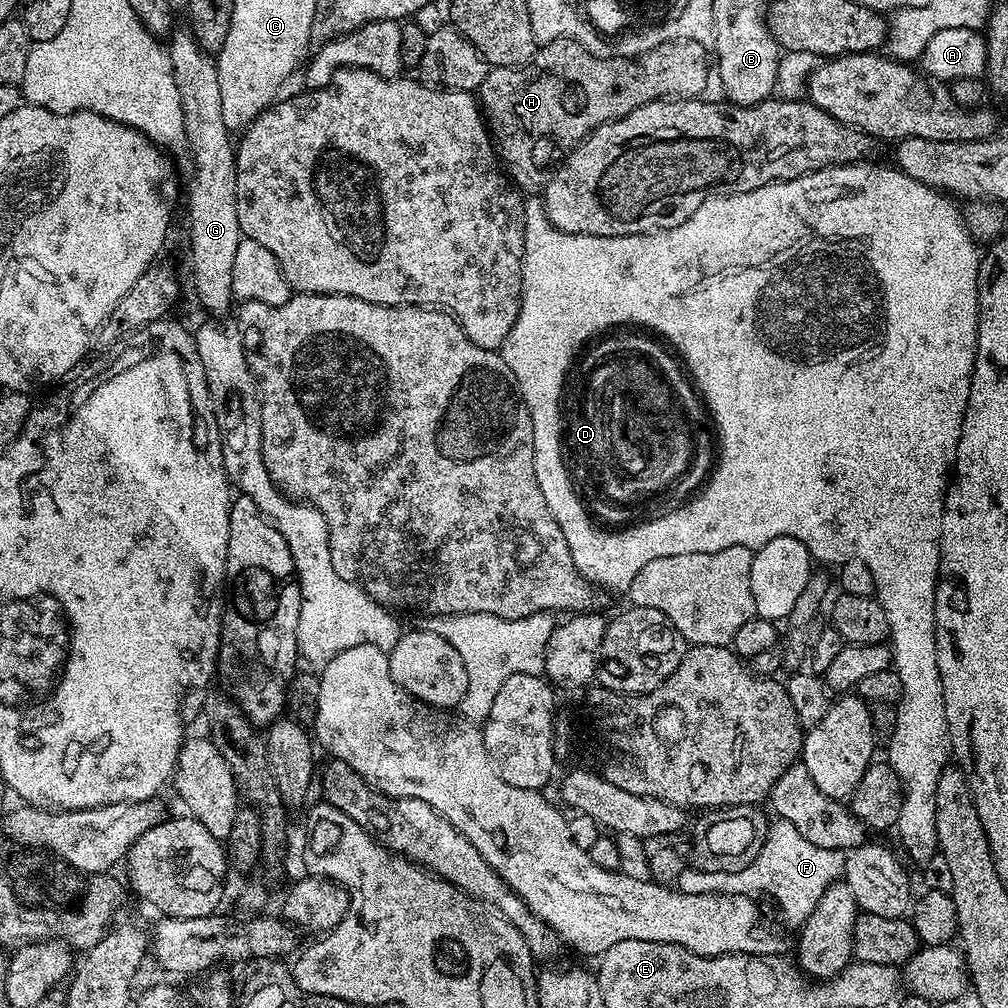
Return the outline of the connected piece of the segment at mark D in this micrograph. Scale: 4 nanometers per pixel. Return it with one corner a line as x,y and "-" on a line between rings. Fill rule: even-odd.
857,162
857,163
854,163
854,164
837,164
837,165
835,165
835,166
833,166
833,167
830,167
830,168
820,168
820,169
819,169
819,170
817,170
817,171
816,171
816,172
808,172
808,173
807,173
807,174
806,174
806,175
804,175
804,176
799,176
799,177
798,177
798,178
794,178
794,179
793,179
793,180
777,180
777,181
776,181
776,183
775,183
775,184
767,184
767,185
766,185
766,186
758,186
758,190
750,190
750,191
749,191
749,192
739,192
739,193
738,193
738,194
730,194
730,195
729,195
729,196
711,196
711,197
710,197
710,199
708,199
708,200
703,200
703,201
702,201
702,202
701,202
701,203
700,203
700,204
699,204
699,206
697,206
697,208
695,208
695,209
694,209
694,210
693,210
693,211
692,211
692,212
690,212
690,213
687,213
687,215
685,215
685,217
684,217
684,220
683,220
683,222
682,222
682,223
681,223
681,224
679,224
679,225
678,225
678,226
674,226
674,227
673,227
673,228
661,228
661,229
659,229
659,230
657,230
657,231
654,231
654,232
649,232
649,233
647,233
647,234
645,234
645,235
643,235
643,236
583,236
583,235
582,235
582,234
574,234
574,235
573,235
573,236
571,236
571,235
570,235
570,234
566,234
566,233
565,233
565,232
563,232
563,231
562,231
562,230
558,230
558,229
557,229
557,228
555,228
555,227
554,227
554,226
553,226
553,224
550,224
550,223
549,223
549,222
548,222
548,216
547,216
547,214
545,214
545,213
544,213
544,205
543,205
543,203
542,203
542,200
541,200
541,197
540,197
540,196
539,196
539,195
536,195
536,194
532,194
532,195
529,195
529,196
528,196
528,197
527,197
527,199
525,199
525,200
524,200
524,265
523,265
523,266
522,266
522,294
521,294
521,295
520,295
520,313
519,313
519,314
518,314
518,318
517,318
517,319
516,319
516,321
515,321
515,322
514,322
514,326
513,326
513,327
512,327
512,329
511,329
511,330
510,330
510,334
509,334
509,335
508,335
508,336
507,336
507,337
506,337
506,338
505,338
505,340
504,340
504,347
503,347
503,349
502,349
502,355
503,355
503,358
504,358
504,361
505,361
505,362
506,362
506,366
510,366
510,370
511,370
511,371
512,371
512,373
513,373
513,374
514,374
514,378
515,378
515,379
516,379
516,384
517,384
517,385
518,385
518,387
519,387
519,388
520,388
520,396
521,396
521,398
523,398
523,400
524,400
524,404
525,404
525,405
526,405
526,406
527,406
527,407
528,407
528,409
529,409
529,410
530,410
530,422
531,422
531,423
532,423
532,425
533,425
533,426
534,426
534,474
535,474
535,475
536,475
536,477
537,477
537,478
538,478
538,487
540,487
540,489
542,489
542,498
546,498
546,506
547,506
547,507
548,507
548,509
549,509
549,510
550,510
550,514
554,514
554,522
558,522
558,526
559,526
559,527
560,527
560,529
561,529
561,530
562,530
562,534
563,534
563,535
564,535
564,537
565,537
565,538
566,538
566,546
570,546
570,554
571,554
571,555
572,555
572,557
573,557
573,558
574,558
574,566
575,566
575,567
576,567
576,568
577,568
577,569
578,569
578,570
579,570
579,572
580,572
580,574
581,574
581,576
583,576
583,577
584,577
584,579
585,579
585,580
587,580
587,581
589,581
589,582
591,582
591,583
592,583
592,584
593,584
593,585
596,585
596,586
599,586
599,587
600,587
600,588
601,588
601,589
603,589
603,588
602,588
602,587
604,587
604,588
609,588
609,590
610,590
610,591
612,591
612,592
616,592
616,591
620,591
620,594
624,594
624,593
627,593
627,590
628,590
628,587
629,587
629,586
630,586
630,582
631,582
631,581
632,581
632,579
633,579
633,578
634,578
634,574
638,574
638,570
642,570
642,566
646,566
646,562
654,562
654,558
670,558
670,554
706,554
706,553
707,553
707,552
717,552
717,551
718,551
718,550
726,550
726,546
734,546
734,545
735,545
735,544
737,544
737,545
738,545
738,546
746,546
746,547
747,547
747,548
751,548
751,549
753,549
753,550
757,550
757,549
759,549
759,548
762,548
762,547
764,547
764,546
766,546
766,544
767,544
767,543
768,543
768,542
770,542
770,540
771,540
771,539
774,539
774,538
778,538
778,537
779,537
779,536
782,536
782,535
790,535
790,536
793,536
793,537
794,537
794,538
798,538
798,541
800,541
800,542
802,542
802,543
804,543
804,544
805,544
805,546
806,546
806,550
808,550
808,551
809,551
809,554
810,554
810,556
811,556
811,559
812,559
812,560
813,560
813,561
816,561
816,562
818,562
818,560
821,560
821,562
822,562
822,563
824,563
824,564
833,564
833,566
839,566
839,565
842,565
842,564
845,564
845,563
846,563
846,562
850,562
850,561
851,561
851,560
861,560
861,561
862,561
862,562
866,562
866,566
870,566
870,574
874,574
874,582
875,582
875,583
876,583
876,590
875,590
875,593
874,593
874,596
875,596
875,599
877,599
877,600
879,600
879,601
880,601
880,603
881,603
881,604
883,604
883,605
884,605
884,607
885,607
885,608
887,608
887,609
889,609
889,610
895,610
895,608
900,608
900,620
896,620
896,619
893,619
893,620
892,620
892,621
891,621
891,624
890,624
890,647
891,647
891,649
892,649
892,668
893,668
893,669
894,669
894,671
895,671
895,672
896,672
896,673
897,673
897,674
898,674
898,678
902,678
902,694
901,694
901,695
900,695
900,703
899,703
899,704
897,704
897,705
895,705
895,709
896,709
896,725
895,725
895,726
894,726
894,734
893,734
893,735
892,735
892,736
891,736
891,737
890,737
890,739
889,739
889,740
888,740
888,741
886,741
886,748
888,748
888,756
886,756
886,760
887,760
887,763
889,763
889,764
891,764
891,766
892,766
892,769
894,769
894,771
895,771
895,772
896,772
896,773
897,773
897,774
898,774
898,778
899,778
899,779
900,779
900,782
901,782
901,785
902,785
902,795
901,795
901,797
900,797
900,813
899,813
899,814
898,814
898,818
897,818
897,819
896,819
896,826
895,826
895,829
894,829
894,832
895,832
895,835
896,835
896,834
898,834
898,835
900,835
900,844
901,844
901,846
902,846
902,847
904,847
904,852
905,852
905,853
904,853
904,852
903,852
903,855
904,855
904,856
905,856
905,857
907,857
907,856
906,856
906,855
908,855
908,856
909,856
909,858
910,858
910,859
912,859
912,860
913,860
913,862
914,862
914,863
916,863
916,864
928,864
928,863
930,863
930,862
931,862
931,860
932,860
932,859
934,859
934,858
935,858
935,856
936,856
936,859
937,859
937,856
938,856
938,845
937,845
937,843
936,843
936,791
937,791
937,790
938,790
938,778
939,778
939,777
940,777
940,776
941,776
941,775
942,775
942,773
943,773
943,772
944,772
944,770
945,770
945,768
947,768
947,767
949,767
949,764
950,764
950,745
949,745
949,742
948,742
948,723
947,723
947,722
946,722
946,702
945,702
945,701
944,701
944,695
943,695
943,694
942,694
942,678
941,678
941,677
940,677
940,671
939,671
939,670
938,670
938,650
937,650
937,649
936,649
936,582
937,582
937,580
939,580
939,579
940,579
940,531
941,531
941,530
942,530
942,514
943,514
943,513
944,513
944,495
945,495
945,494
946,494
946,493
948,493
948,486
949,486
949,483
950,483
950,473
951,473
951,472
952,472
952,471
953,471
953,468
954,468
954,465
955,465
955,462
956,462
956,451
957,451
957,450
958,450
958,442
959,442
959,441
960,441
960,431
961,431
961,430
962,430
962,426
963,426
963,425
964,425
964,411
965,411
965,410
966,410
966,406
967,406
967,405
968,405
968,395
969,395
969,394
970,394
970,382
971,382
971,381
972,381
972,371
973,371
973,370
974,370
974,362
975,362
975,361
976,361
976,339
977,339
977,338
978,338
978,326
979,326
979,325
980,325
980,291
979,291
979,290
978,290
978,274
979,274
979,273
980,273
980,262
981,262
981,259
982,259
982,252
981,252
981,249
979,249
979,250
978,250
978,249
976,249
976,244
975,244
975,242
976,242
976,243
977,243
977,241
976,241
976,240
975,240
975,239
974,239
974,236
973,236
973,233
972,233
972,232
971,232
971,231
970,231
970,229
969,229
969,227
968,227
968,225
967,225
967,223
966,223
966,220
965,220
965,217
964,217
964,216
963,216
963,215
962,215
962,212
959,212
959,210
958,210
958,209
956,209
956,208
955,208
955,206
954,206
954,205
952,205
952,204
951,204
951,202
952,202
952,203
953,203
953,201
952,201
952,200
951,200
951,199
949,199
949,197
948,197
948,196
947,196
947,195
945,195
945,193
943,193
943,192
941,192
941,191
939,191
939,190
937,190
937,189
934,189
934,188
928,188
928,187
926,187
926,186
925,186
925,185
924,185
924,184
922,184
922,183
920,183
920,182
918,182
918,181
917,181
917,180
915,180
915,179
914,179
914,178
910,178
910,177
909,177
909,176
908,176
908,175
907,175
907,174
906,174
906,173
905,173
905,172
902,172
902,171
899,171
899,170
897,170
897,169
896,169
896,168
895,168
895,167
892,167
892,166
889,166
889,168
879,168
879,166
878,166
878,165
876,165
876,164
868,164
868,163
869,163
869,162
-
648,336
665,336
665,338
666,338
666,339
668,339
668,340
669,340
669,344
668,344
668,348
669,348
669,350
670,350
670,351
672,351
672,352
676,352
676,351
680,351
680,356
681,356
681,358
682,358
682,359
684,359
684,364
679,364
679,362
678,362
678,361
676,361
676,356
675,356
675,354
674,354
674,353
672,353
672,352
667,352
667,350
666,350
666,349
664,349
664,348
663,348
663,346
662,346
662,345
660,345
660,344
659,344
659,342
658,342
658,341
656,341
656,340
651,340
651,338
650,338
650,337
648,337

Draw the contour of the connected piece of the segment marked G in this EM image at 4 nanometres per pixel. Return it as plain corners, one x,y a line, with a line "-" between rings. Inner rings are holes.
184,24
184,26
177,25
171,32
168,38
169,56
171,58
171,68
174,70
175,85
178,86
179,98
182,102
183,108
183,124
184,135
188,150
191,150
194,158
194,174
190,180
188,188
188,220
190,222
190,242
192,244
190,250
192,252
192,276
194,278
194,290
199,302
204,306
208,312
224,312
227,310
230,302
233,303
233,268
234,259
237,254
238,246
242,239
240,234
240,227
238,226
237,214
237,172
236,172
236,155
232,141
230,142
230,130
225,126
225,119
222,118
222,100
221,100
221,86
218,83
218,74
215,64
215,59
201,47
195,34
193,34
191,27

